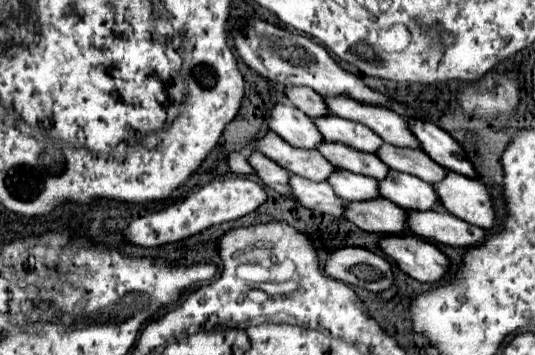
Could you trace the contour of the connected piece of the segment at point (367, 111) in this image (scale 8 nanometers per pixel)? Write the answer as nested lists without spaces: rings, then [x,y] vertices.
[[[346,96],[324,98],[324,100],[336,116],[372,128],[386,144],[400,146],[400,148],[422,150],[416,136],[412,136],[412,130],[408,128],[408,122],[402,116],[398,116],[396,112],[386,110],[386,108],[378,108],[378,106],[358,104],[356,100],[346,98]]]

